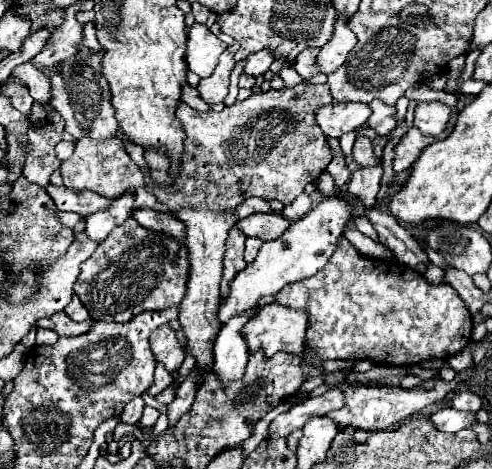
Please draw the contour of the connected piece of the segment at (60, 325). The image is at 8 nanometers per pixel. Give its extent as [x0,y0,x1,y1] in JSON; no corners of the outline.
[36,312,92,336]

